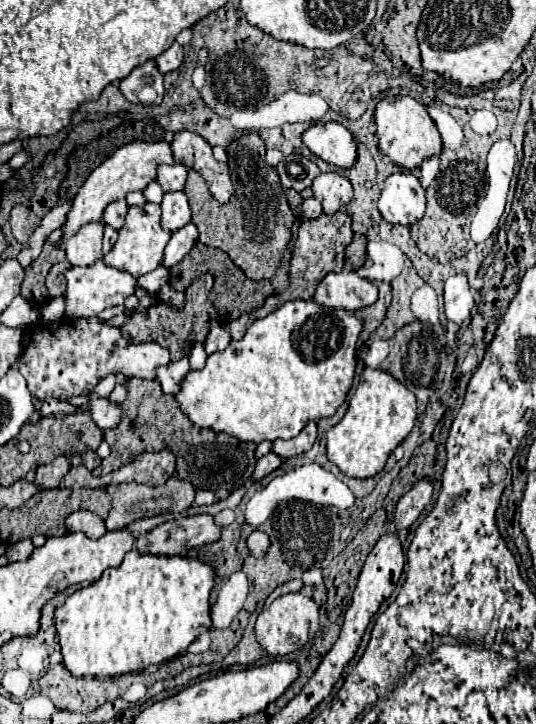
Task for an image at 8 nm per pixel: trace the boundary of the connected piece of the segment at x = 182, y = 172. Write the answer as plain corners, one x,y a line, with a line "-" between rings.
179,162
175,164
163,164
159,166
157,182
165,192
177,192
185,188
185,178
187,178
187,168

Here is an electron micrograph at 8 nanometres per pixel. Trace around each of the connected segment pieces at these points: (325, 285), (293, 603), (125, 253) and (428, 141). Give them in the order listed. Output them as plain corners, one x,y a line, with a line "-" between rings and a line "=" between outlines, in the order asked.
331,272
319,282
313,300
327,308
343,308
347,312
355,312
363,306
371,306
377,296
379,290
369,280
359,278
355,272
=
291,592
273,600
273,604
259,614
255,624
257,642
273,656
291,654
303,648
317,630
319,630
319,606
313,602
313,598
307,598
301,592
=
147,202
145,206
131,206
127,212
127,218
125,218
125,226
119,230
119,238
113,244
111,252
105,254
103,262
117,270
125,268
125,272
129,272
135,278
139,278
147,272
153,272
157,266
161,266
163,250
171,238
171,232
161,228
159,218
161,218
161,208
157,204
=
389,96
381,100
375,108
375,122
379,150
401,168
419,168
425,158
441,154
443,144
435,122
431,120
427,108
411,96

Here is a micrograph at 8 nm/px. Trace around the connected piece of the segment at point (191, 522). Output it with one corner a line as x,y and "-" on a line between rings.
209,514
187,516
179,520
169,520
137,540
137,550
141,554
163,554
177,556
203,544
217,542
221,536
221,526

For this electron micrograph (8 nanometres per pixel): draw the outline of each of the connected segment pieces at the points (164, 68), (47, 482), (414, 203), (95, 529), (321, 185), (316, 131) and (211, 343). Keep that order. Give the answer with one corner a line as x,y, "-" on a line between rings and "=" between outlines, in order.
173,42
163,54
159,54
155,58
155,62
157,62
159,72
163,72
163,74
167,74
171,70
177,70
181,66
181,62
183,62
183,48
177,42
=
57,456
51,464
39,466
37,468
37,476
35,476
35,484
39,488
59,488
63,476
69,472
69,460
67,456
=
409,172
391,174
385,180
377,208
385,222
411,226
425,214
425,188
419,178
=
77,510
77,512
69,514
65,520
65,526
67,526
67,532
83,532
93,540
97,540
99,536
103,536
107,532
103,520
89,510
=
335,172
319,174
313,180
311,188
313,188
315,198
323,204
323,212
327,216
333,216
341,208
345,208
349,204
349,200
353,198
351,182
347,178
343,178
341,174
335,174
=
317,122
303,132
303,144
321,160
339,168
355,164
357,148
353,134
339,122
=
219,324
215,326
209,334
207,334
207,340
205,340
205,350
207,354
213,354
213,352
221,352
227,348
227,344
231,342
229,338
229,332
225,328
225,324

